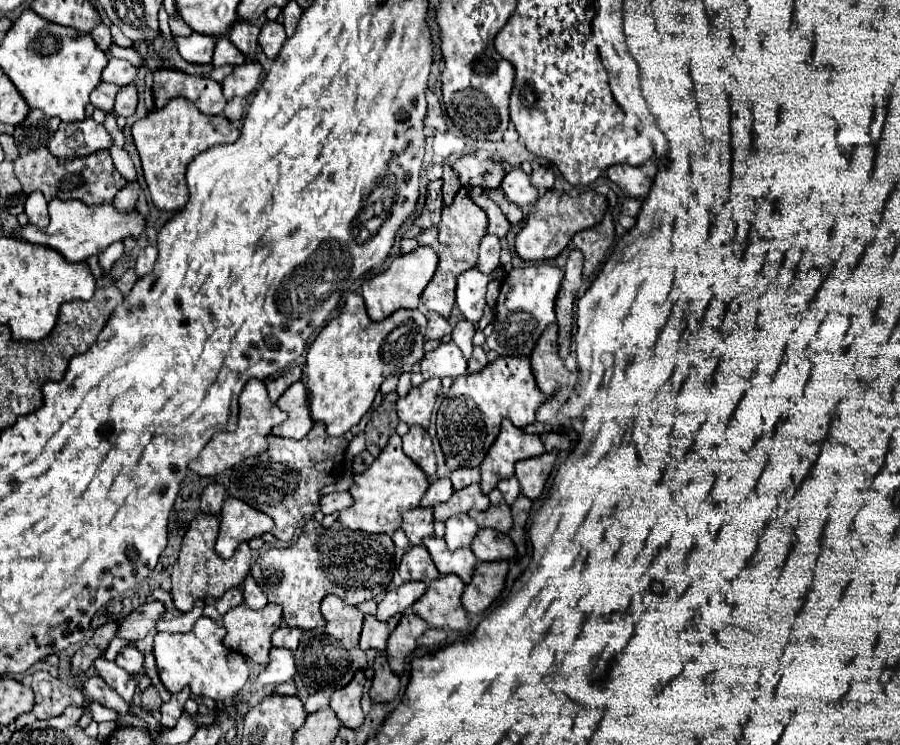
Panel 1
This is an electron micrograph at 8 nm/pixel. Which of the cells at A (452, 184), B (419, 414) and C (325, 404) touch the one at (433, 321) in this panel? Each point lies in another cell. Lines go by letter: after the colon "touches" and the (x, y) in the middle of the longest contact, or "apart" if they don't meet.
A: apart
B: apart
C: touches (426, 325)

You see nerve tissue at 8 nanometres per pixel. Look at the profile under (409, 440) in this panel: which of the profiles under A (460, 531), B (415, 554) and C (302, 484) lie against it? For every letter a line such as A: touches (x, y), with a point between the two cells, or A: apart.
A: apart
B: apart
C: apart

